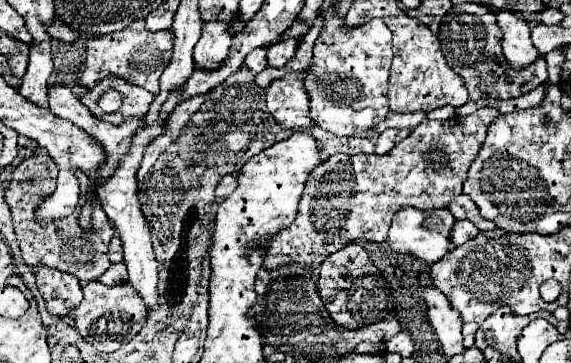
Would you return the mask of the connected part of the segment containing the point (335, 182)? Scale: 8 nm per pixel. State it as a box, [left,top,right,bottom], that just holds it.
[262,108,494,270]

